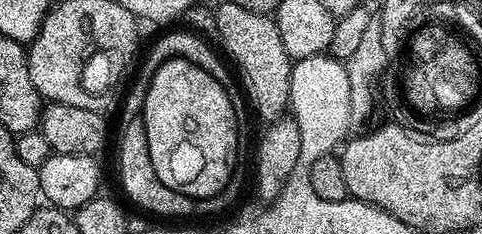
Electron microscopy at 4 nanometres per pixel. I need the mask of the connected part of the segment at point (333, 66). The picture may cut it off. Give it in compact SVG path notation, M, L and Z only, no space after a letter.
M328 54L311 56L293 63L289 107L301 135L301 149L294 168L308 168L308 188L311 185L311 167L318 159L331 155L351 133L350 82L345 65Z

